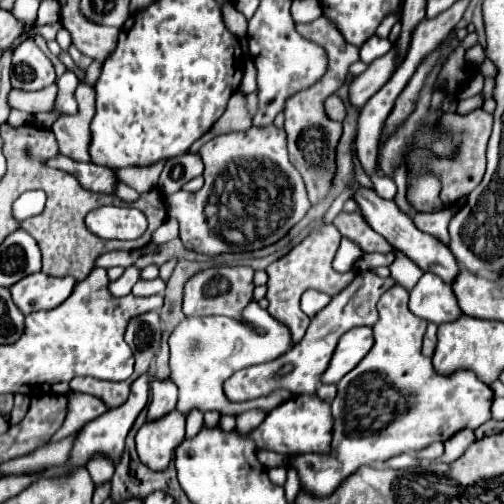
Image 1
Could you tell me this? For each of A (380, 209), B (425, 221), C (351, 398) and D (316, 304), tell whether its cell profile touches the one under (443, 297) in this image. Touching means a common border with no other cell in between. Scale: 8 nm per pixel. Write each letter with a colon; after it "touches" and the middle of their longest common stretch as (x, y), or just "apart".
A: touches (438, 277)
B: apart
C: touches (412, 312)
D: apart

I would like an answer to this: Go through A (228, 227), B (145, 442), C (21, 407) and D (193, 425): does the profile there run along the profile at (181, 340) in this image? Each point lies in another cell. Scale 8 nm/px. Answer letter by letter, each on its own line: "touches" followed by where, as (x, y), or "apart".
A: apart
B: touches (180, 410)
C: apart
D: touches (195, 408)

